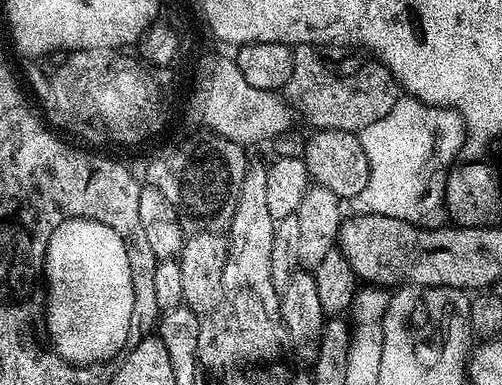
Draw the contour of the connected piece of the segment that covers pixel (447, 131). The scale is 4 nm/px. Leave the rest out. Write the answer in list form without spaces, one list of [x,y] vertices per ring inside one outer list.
[[[402,95],[390,107],[386,119],[377,119],[359,134],[366,159],[370,159],[370,183],[354,199],[360,213],[377,213],[409,221],[411,225],[436,227],[445,220],[444,186],[453,168],[452,148],[466,141],[464,120],[458,111],[427,105]]]

